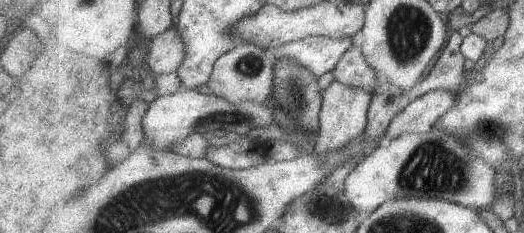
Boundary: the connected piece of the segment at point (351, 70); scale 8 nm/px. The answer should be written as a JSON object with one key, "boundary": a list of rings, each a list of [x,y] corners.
{"boundary":[[[358,45],[352,46],[342,56],[332,75],[339,82],[365,89],[366,92],[376,91],[382,83],[377,71],[366,61],[362,48]]]}

